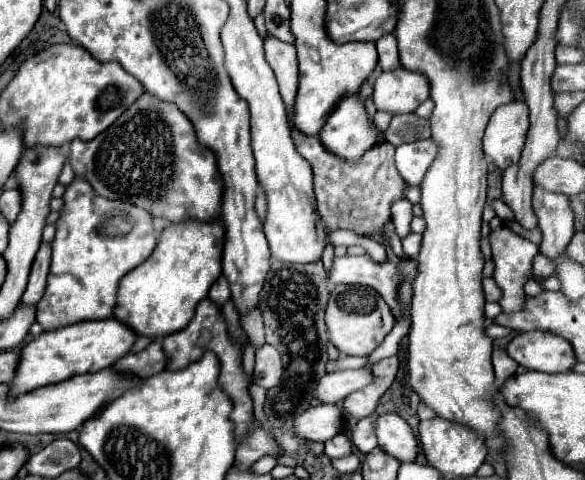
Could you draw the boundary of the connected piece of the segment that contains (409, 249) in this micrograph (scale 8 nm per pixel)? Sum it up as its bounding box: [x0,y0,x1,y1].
[402,232,422,258]

